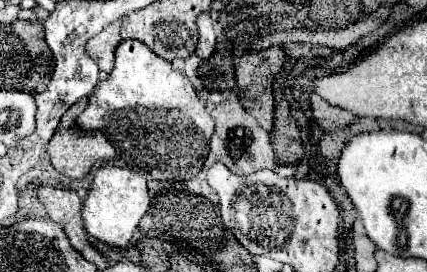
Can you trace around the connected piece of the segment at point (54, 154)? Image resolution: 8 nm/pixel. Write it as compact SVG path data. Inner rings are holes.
M82 97L78 101L78 105L72 105L68 109L68 113L62 117L62 121L60 121L50 145L48 145L48 157L50 157L52 165L54 165L54 169L64 173L70 179L84 179L90 173L90 169L94 167L96 161L104 161L104 159L108 161L108 159L112 159L116 155L114 147L106 139L106 135L102 135L100 131L82 131L82 129L76 127L76 117L86 107L86 103L88 103L88 97Z

